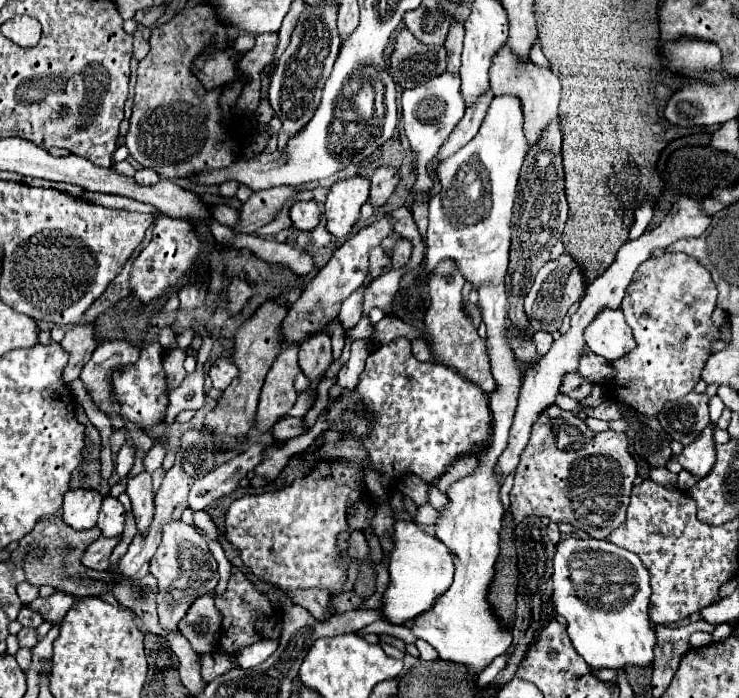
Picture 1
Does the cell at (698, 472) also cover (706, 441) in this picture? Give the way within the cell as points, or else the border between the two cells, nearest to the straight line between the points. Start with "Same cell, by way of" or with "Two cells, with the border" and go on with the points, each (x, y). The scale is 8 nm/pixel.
Same cell, by way of (695, 468)

